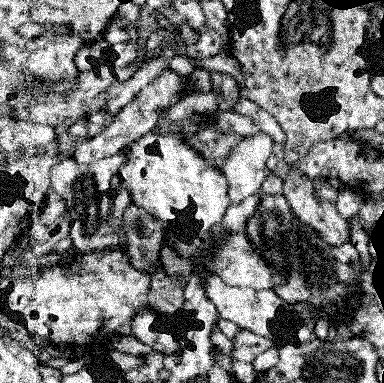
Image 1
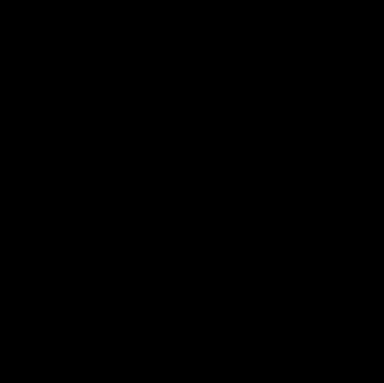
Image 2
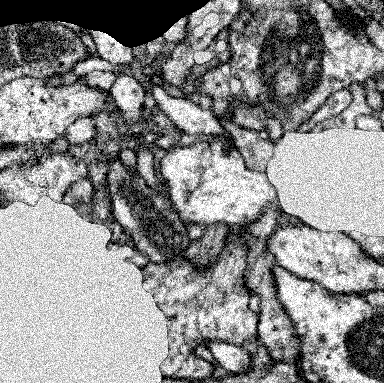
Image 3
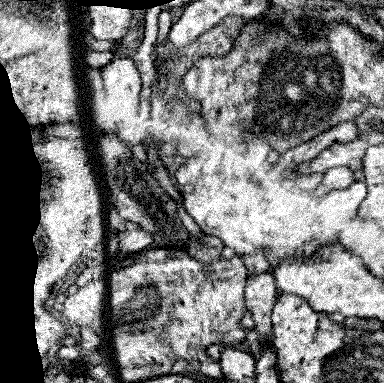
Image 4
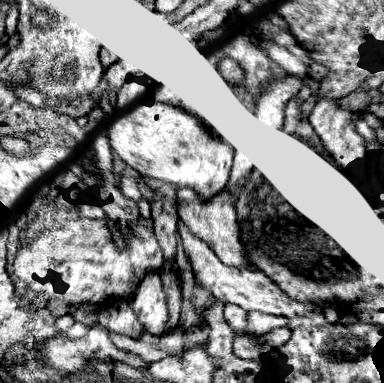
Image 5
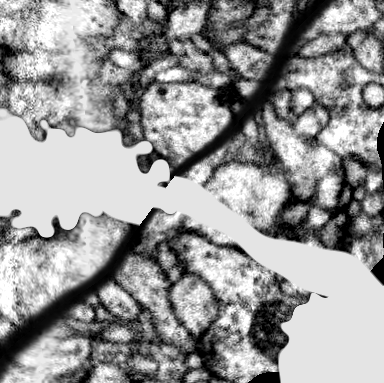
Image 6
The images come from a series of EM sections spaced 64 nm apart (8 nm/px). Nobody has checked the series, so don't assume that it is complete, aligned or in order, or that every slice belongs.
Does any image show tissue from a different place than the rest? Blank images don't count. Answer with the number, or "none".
none

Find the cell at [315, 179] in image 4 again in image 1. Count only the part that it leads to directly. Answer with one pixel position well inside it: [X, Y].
[324, 190]

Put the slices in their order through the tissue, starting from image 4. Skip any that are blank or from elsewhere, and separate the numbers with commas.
4, 3, 6, 1, 5

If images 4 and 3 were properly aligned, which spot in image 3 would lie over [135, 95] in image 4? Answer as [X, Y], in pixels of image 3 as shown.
[141, 106]

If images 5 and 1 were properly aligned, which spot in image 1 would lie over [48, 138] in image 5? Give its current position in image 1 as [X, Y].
[29, 154]

